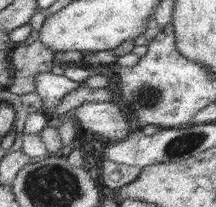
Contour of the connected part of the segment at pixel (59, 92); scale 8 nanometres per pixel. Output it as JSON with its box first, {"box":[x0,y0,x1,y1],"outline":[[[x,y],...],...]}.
{"box":[35,71,79,114],"outline":[[[49,71],[39,73],[35,80],[35,92],[37,92],[43,100],[46,112],[50,111],[54,114],[54,109],[60,99],[63,99],[70,91],[79,87],[79,82],[67,78],[64,74],[56,75]]]}

